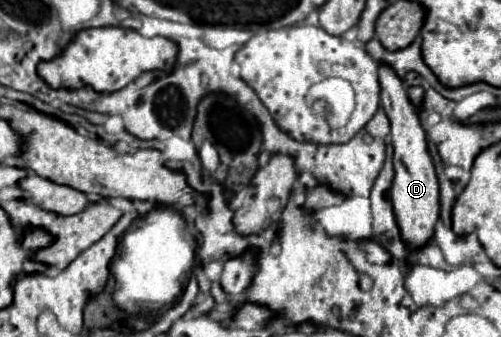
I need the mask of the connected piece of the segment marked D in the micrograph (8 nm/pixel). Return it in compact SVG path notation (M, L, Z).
M378 62L380 86L382 86L382 108L392 124L392 146L394 146L394 184L390 190L390 200L394 206L394 214L398 218L398 228L402 240L408 246L422 246L434 234L434 224L440 216L440 192L438 192L438 176L434 170L434 162L428 154L426 130L422 128L416 106L410 102L406 94L404 82L398 74L384 62Z

